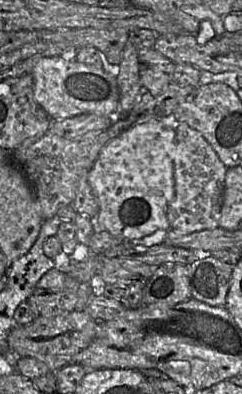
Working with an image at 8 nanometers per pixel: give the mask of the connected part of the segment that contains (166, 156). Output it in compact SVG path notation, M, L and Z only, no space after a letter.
M151 119L131 127L101 149L87 180L99 205L95 223L112 236L122 241L139 240L158 230L170 229L167 211L175 196L175 132L176 129L164 126L160 120Z

